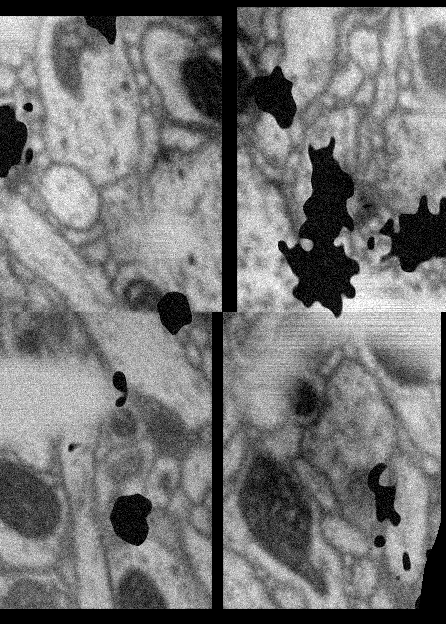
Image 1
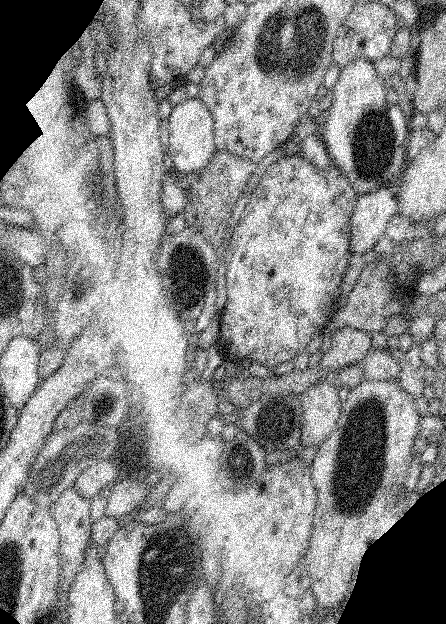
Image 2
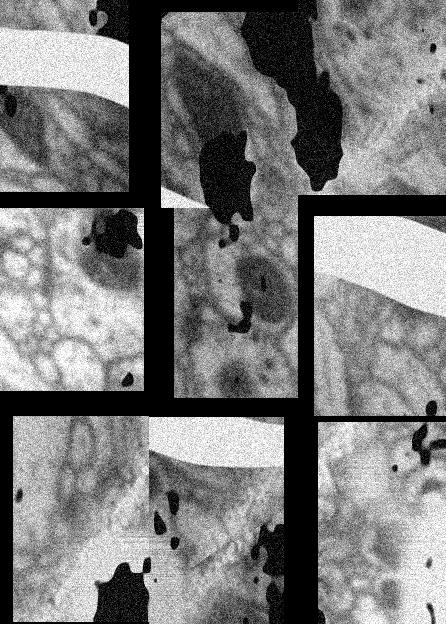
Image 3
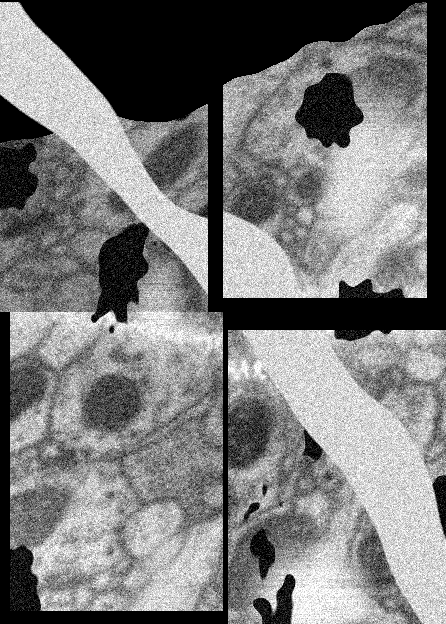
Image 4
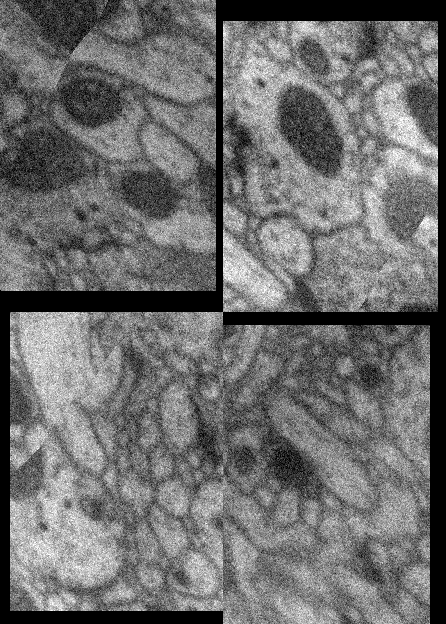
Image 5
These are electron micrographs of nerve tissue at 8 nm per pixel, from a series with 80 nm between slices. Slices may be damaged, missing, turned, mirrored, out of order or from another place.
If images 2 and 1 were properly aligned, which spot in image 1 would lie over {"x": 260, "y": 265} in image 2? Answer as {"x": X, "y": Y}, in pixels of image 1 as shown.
{"x": 199, "y": 258}

